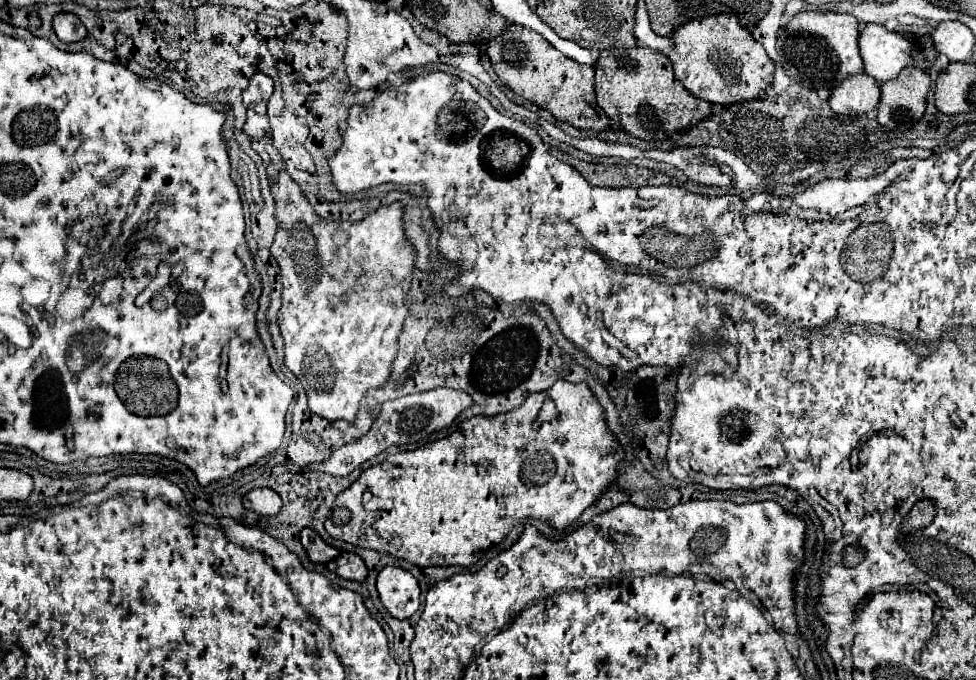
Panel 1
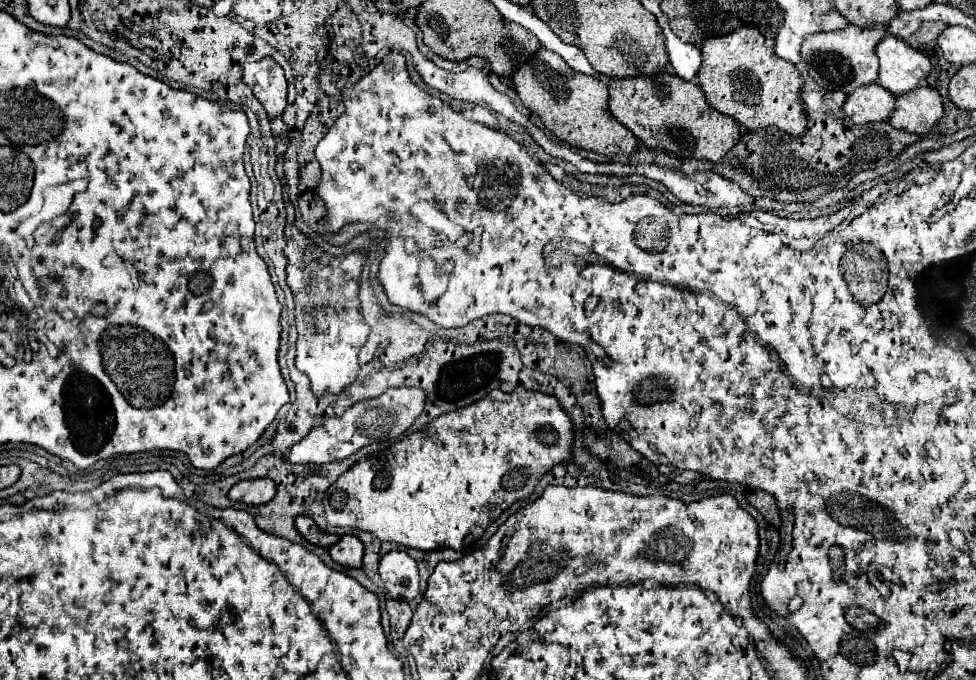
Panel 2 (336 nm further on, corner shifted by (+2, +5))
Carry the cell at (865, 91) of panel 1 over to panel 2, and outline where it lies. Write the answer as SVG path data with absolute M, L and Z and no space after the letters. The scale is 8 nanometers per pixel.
M874 82L862 86L860 90L854 90L854 94L846 98L842 110L854 124L868 124L888 120L894 112L894 102L894 94Z

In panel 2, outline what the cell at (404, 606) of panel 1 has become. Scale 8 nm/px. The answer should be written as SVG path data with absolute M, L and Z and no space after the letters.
M392 550L380 560L380 576L396 600L412 600L418 596L418 566L402 550Z

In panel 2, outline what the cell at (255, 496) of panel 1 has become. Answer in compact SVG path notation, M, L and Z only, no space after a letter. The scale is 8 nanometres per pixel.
M242 480L230 488L228 498L244 504L266 504L274 498L276 484L272 480Z

